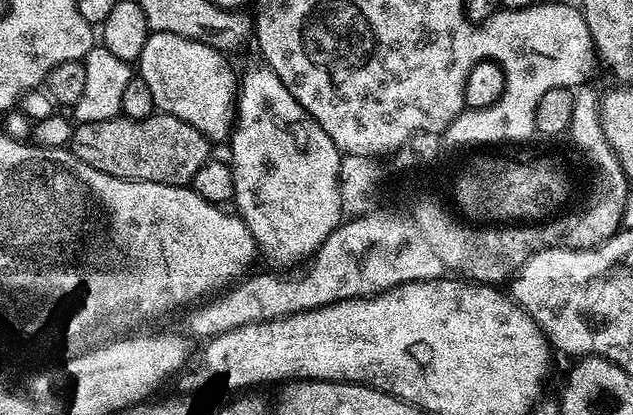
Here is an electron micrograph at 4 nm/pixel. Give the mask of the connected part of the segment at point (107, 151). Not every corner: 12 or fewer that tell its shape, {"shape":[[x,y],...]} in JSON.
{"shape":[[162,111],[77,123],[70,147],[106,174],[187,185],[208,137]]}

